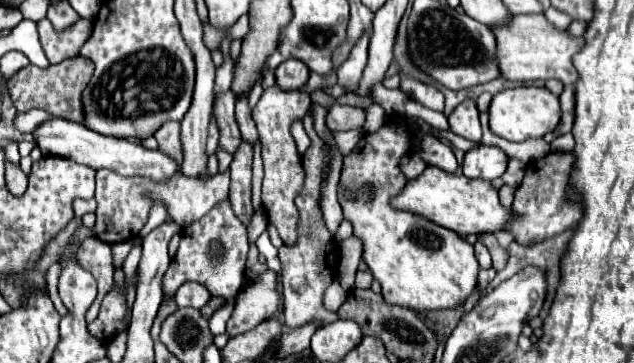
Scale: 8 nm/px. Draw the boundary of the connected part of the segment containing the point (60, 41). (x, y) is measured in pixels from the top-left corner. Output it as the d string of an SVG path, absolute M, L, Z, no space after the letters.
M43 18L37 22L39 28L39 38L41 38L41 46L49 58L51 64L59 64L65 58L73 58L77 56L77 50L83 46L83 42L89 38L91 34L91 22L75 22L73 26L57 32L53 28L53 24Z

